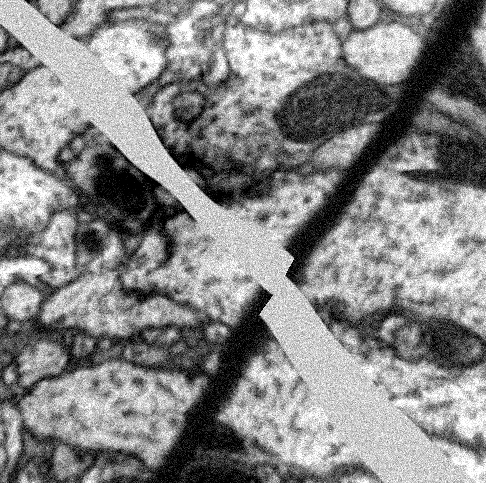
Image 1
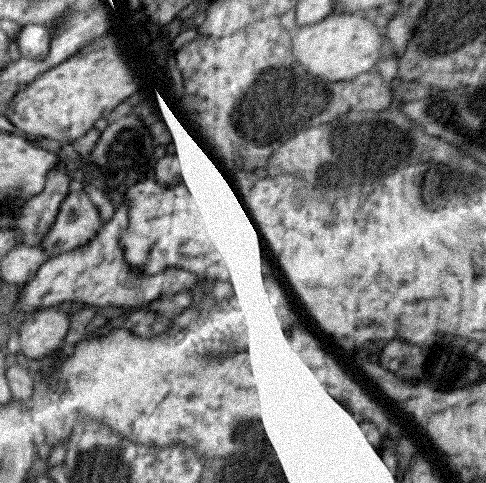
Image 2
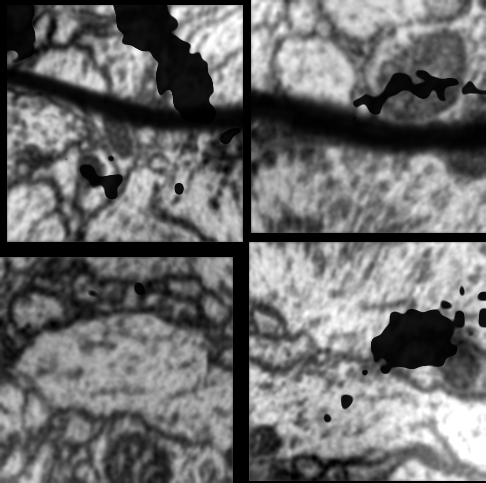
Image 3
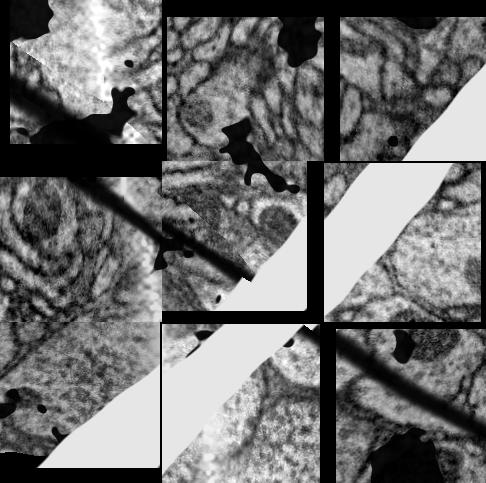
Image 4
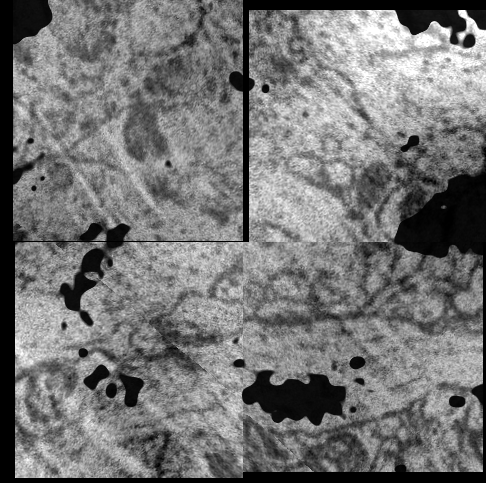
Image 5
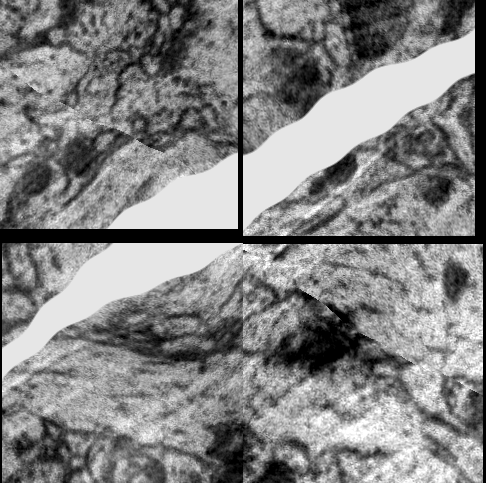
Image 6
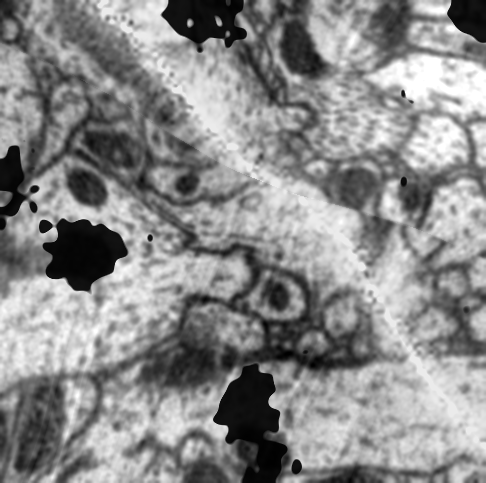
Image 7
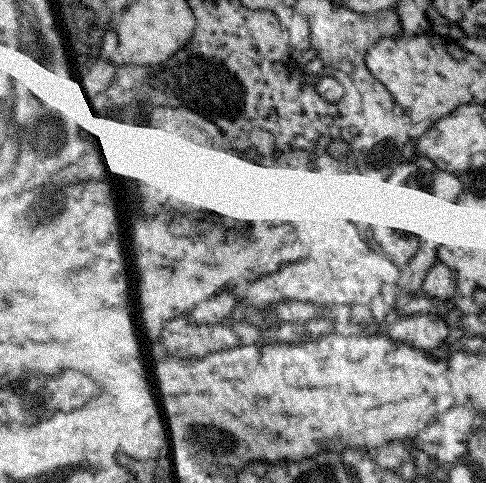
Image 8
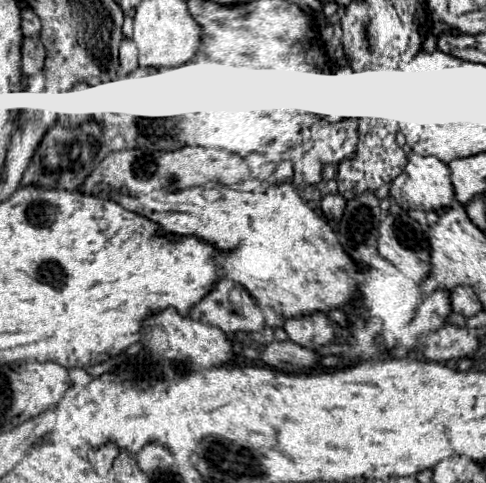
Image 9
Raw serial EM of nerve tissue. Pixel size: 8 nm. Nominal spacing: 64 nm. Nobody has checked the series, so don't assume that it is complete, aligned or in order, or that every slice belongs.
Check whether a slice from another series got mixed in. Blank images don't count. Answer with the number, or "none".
4

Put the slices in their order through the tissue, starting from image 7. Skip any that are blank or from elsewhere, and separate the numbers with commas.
7, 9, 6, 5, 8, 3, 1, 2

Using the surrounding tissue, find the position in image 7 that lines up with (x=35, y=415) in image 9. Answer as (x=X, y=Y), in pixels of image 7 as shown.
(x=69, y=443)

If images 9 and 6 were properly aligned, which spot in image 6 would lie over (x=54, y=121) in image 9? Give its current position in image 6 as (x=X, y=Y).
(x=430, y=124)

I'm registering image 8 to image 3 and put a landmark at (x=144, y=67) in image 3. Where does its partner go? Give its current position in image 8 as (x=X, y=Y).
(x=319, y=40)

